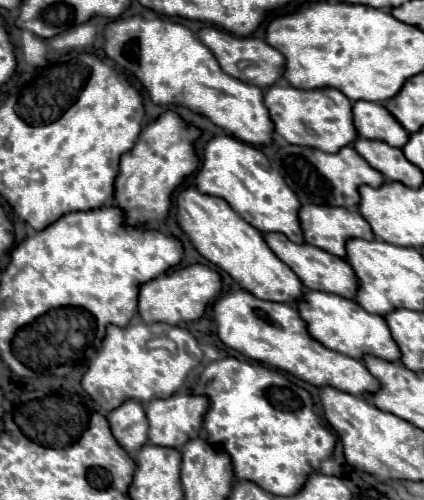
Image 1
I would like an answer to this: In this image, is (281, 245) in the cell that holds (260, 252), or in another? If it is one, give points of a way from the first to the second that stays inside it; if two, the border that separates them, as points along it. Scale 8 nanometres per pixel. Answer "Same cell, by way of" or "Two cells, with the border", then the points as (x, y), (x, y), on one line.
Two cells, with the border (264, 233), (269, 248), (273, 250), (279, 260), (282, 260), (295, 272), (303, 283), (305, 290)

